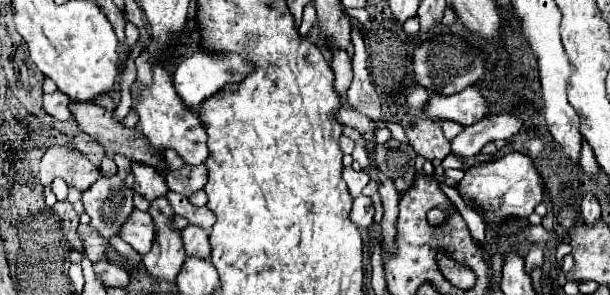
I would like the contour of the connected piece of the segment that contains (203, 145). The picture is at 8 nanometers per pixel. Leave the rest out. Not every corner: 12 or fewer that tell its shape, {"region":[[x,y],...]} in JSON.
{"region":[[153,66],[139,92],[143,134],[191,166],[207,160],[207,132]]}

